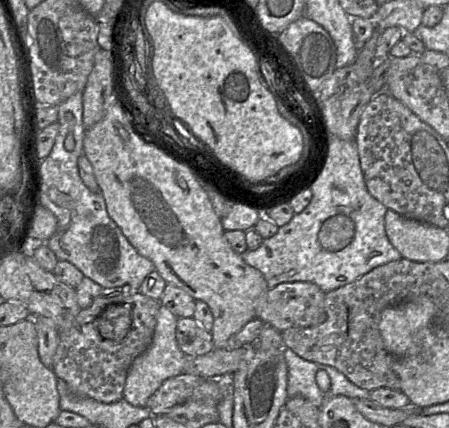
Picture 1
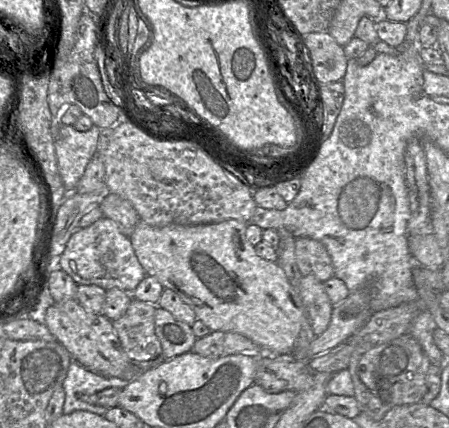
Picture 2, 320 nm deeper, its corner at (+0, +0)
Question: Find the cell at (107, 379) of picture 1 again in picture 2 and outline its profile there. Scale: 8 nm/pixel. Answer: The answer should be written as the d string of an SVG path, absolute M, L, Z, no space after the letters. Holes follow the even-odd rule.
M132 299L122 317L112 321L121 346L138 369L152 368L165 361L155 334L156 305Z

